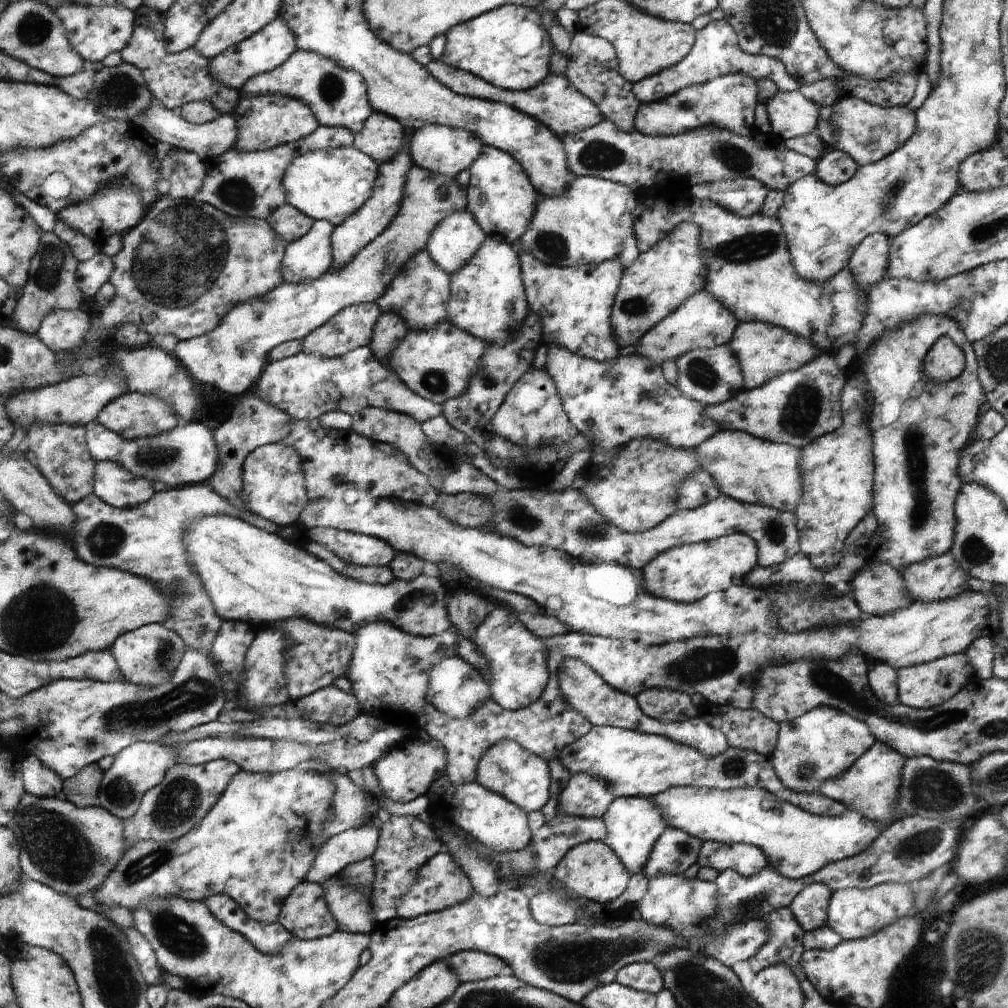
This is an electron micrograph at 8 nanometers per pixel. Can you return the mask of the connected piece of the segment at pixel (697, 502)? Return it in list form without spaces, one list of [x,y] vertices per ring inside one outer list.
[[[700,471],[688,474],[683,487],[679,492],[679,509],[692,509],[703,507],[712,500],[719,499],[723,495],[719,482],[711,476],[711,473]]]

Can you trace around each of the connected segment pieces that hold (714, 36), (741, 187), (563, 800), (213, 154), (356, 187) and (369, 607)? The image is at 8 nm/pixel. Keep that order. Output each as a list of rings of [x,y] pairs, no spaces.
[[[726,19],[711,20],[696,35],[696,48],[692,48],[692,56],[684,60],[684,64],[676,64],[676,68],[667,68],[658,75],[648,76],[647,79],[635,83],[635,93],[642,104],[650,104],[670,98],[675,92],[682,91],[684,87],[693,84],[710,83],[711,80],[719,79],[720,76],[740,74],[751,76],[754,80],[771,79],[782,92],[798,91],[802,86],[793,78],[786,66],[778,59],[766,55],[751,55],[744,52],[739,45],[738,33],[734,26]]]
[[[750,177],[698,183],[688,187],[687,191],[689,196],[711,200],[741,217],[759,214],[766,196],[770,194],[770,189],[763,181]]]
[[[574,774],[558,796],[557,813],[580,818],[603,818],[615,800],[607,781],[599,776]]]
[[[157,100],[150,106],[150,112],[142,118],[141,127],[158,138],[158,140],[172,144],[178,149],[198,153],[205,160],[208,158],[218,159],[219,156],[236,147],[241,132],[239,121],[236,120],[233,114],[225,114],[214,122],[199,125],[186,120],[180,111],[166,108]]]
[[[354,146],[300,154],[285,174],[287,202],[314,220],[322,219],[331,221],[335,226],[342,226],[371,200],[379,165],[373,157]]]
[[[206,516],[204,520],[196,520],[196,524],[192,524],[191,531],[188,532],[188,540],[184,542],[188,544],[192,563],[207,585],[212,602],[226,622],[243,621],[251,625],[271,625],[275,622],[304,618],[349,633],[353,633],[360,624],[389,622],[404,632],[423,637],[436,636],[450,628],[444,586],[440,584],[438,577],[422,574],[410,581],[395,578],[390,584],[366,584],[346,577],[343,573],[337,573],[327,561],[312,556],[312,553],[286,539],[283,540],[276,533],[248,524],[244,518],[233,516]]]

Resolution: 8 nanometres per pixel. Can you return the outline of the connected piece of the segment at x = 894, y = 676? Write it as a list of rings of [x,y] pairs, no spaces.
[[[870,662],[867,678],[872,692],[880,701],[895,705],[899,698],[899,674],[891,664],[885,662]]]

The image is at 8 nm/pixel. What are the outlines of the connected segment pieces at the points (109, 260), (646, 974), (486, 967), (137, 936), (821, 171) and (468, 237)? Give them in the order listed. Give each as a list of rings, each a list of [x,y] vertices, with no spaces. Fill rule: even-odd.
[[[103,253],[91,258],[88,262],[81,263],[79,281],[87,300],[94,300],[100,294],[104,284],[111,280],[115,270],[114,256]]]
[[[651,962],[627,964],[616,975],[615,981],[625,987],[654,995],[666,988],[663,973]]]
[[[482,951],[457,952],[446,960],[450,962],[451,967],[458,973],[462,983],[484,981],[507,970],[503,960]]]
[[[136,927],[124,929],[124,934],[128,936],[128,944],[132,948],[132,954],[138,958],[140,968],[143,969],[149,984],[167,988],[164,980],[166,971],[164,971],[162,964],[160,964],[158,954],[154,946],[152,946],[152,942]]]
[[[832,148],[818,161],[816,175],[829,185],[839,185],[850,180],[858,167],[856,160],[852,160],[848,154]]]
[[[468,210],[444,219],[431,236],[426,250],[444,272],[458,275],[487,240],[483,227]]]

